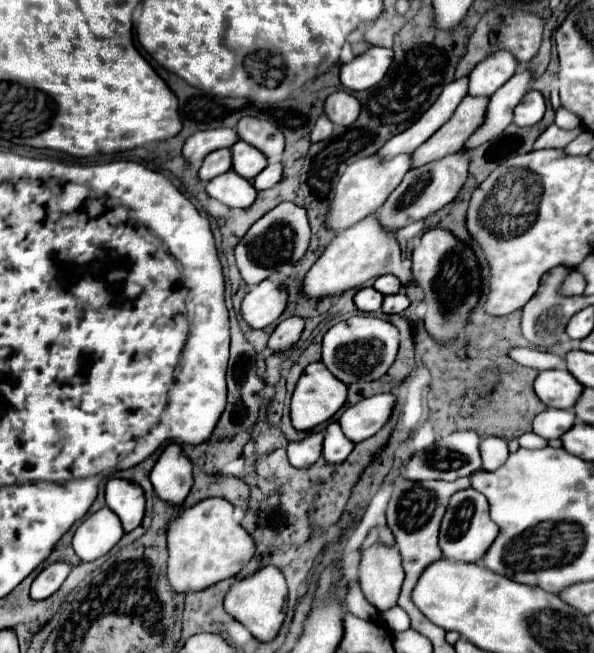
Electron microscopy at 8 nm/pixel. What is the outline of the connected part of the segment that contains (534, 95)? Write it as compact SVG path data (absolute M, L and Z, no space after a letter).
M529 91L517 105L513 123L519 127L529 127L539 123L543 115L545 115L545 97L539 91Z

